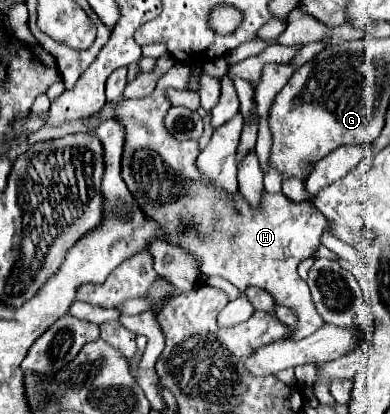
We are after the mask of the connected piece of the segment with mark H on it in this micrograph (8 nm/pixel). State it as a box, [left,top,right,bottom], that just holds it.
[113,62,327,340]

